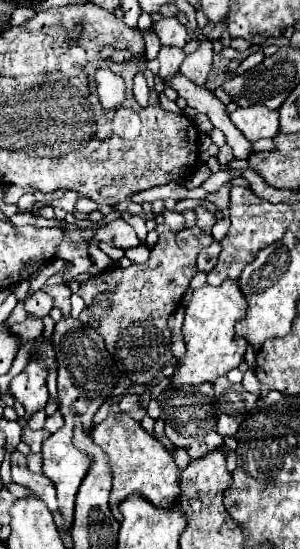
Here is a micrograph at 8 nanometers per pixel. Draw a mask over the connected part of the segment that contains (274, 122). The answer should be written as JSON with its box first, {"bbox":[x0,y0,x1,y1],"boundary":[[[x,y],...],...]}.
{"bbox":[230,105,278,141],"boundary":[[[262,105],[238,107],[234,113],[230,113],[230,119],[248,141],[274,137],[278,133],[278,113]]]}

